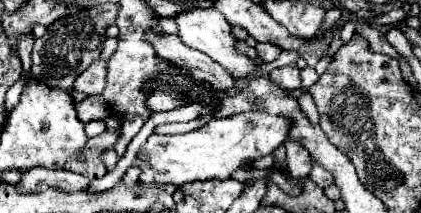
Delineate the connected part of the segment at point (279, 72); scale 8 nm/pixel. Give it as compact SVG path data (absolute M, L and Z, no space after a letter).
M287 65L287 67L271 71L271 79L277 85L281 85L283 89L289 89L289 91L301 87L301 75L299 75L299 67L297 65Z

